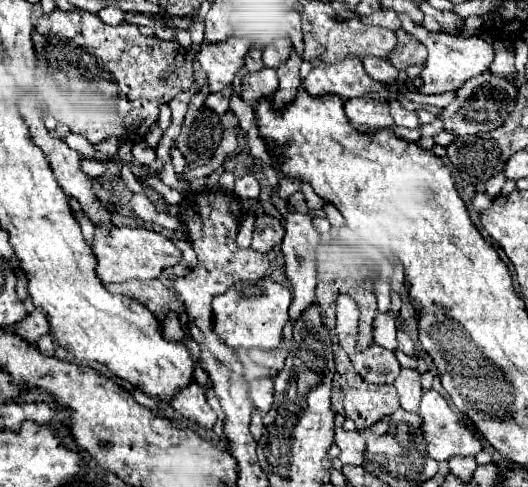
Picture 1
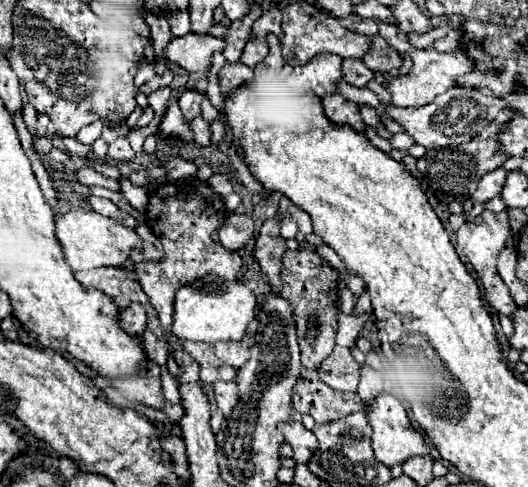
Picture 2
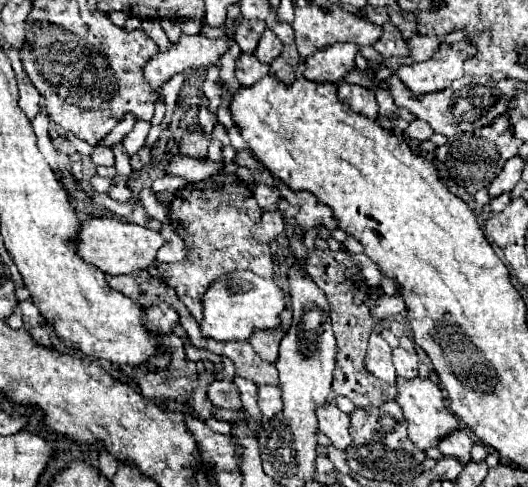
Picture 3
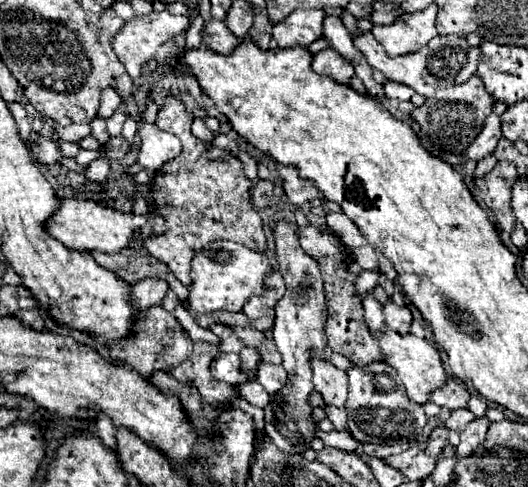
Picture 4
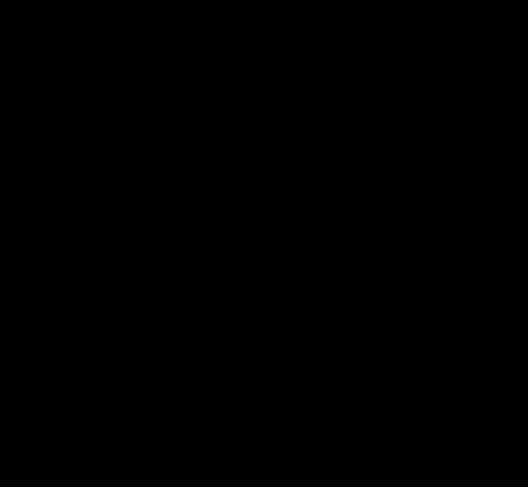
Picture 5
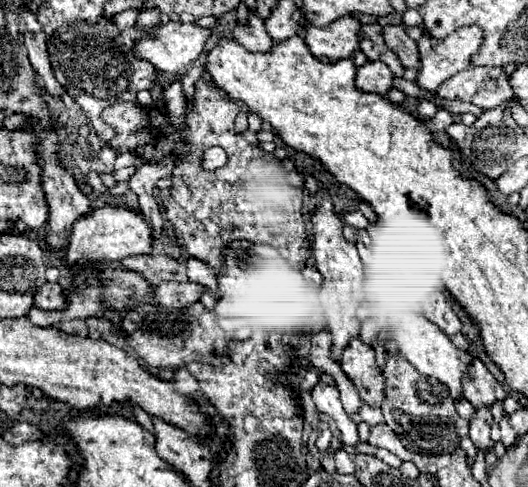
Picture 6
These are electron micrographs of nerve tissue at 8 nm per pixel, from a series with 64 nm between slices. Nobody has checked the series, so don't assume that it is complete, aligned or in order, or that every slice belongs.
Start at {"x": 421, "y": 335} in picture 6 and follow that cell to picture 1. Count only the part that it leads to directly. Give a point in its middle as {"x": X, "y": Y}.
{"x": 446, "y": 436}

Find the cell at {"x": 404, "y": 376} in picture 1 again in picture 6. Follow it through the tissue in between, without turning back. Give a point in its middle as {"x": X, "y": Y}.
{"x": 436, "y": 308}

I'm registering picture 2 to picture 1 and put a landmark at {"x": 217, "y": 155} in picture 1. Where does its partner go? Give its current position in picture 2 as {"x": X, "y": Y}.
{"x": 193, "y": 153}

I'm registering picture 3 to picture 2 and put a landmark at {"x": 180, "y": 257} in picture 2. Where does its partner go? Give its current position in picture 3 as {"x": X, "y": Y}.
{"x": 210, "y": 260}

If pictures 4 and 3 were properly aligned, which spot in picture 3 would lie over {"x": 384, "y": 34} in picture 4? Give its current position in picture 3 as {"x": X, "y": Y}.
{"x": 408, "y": 71}

